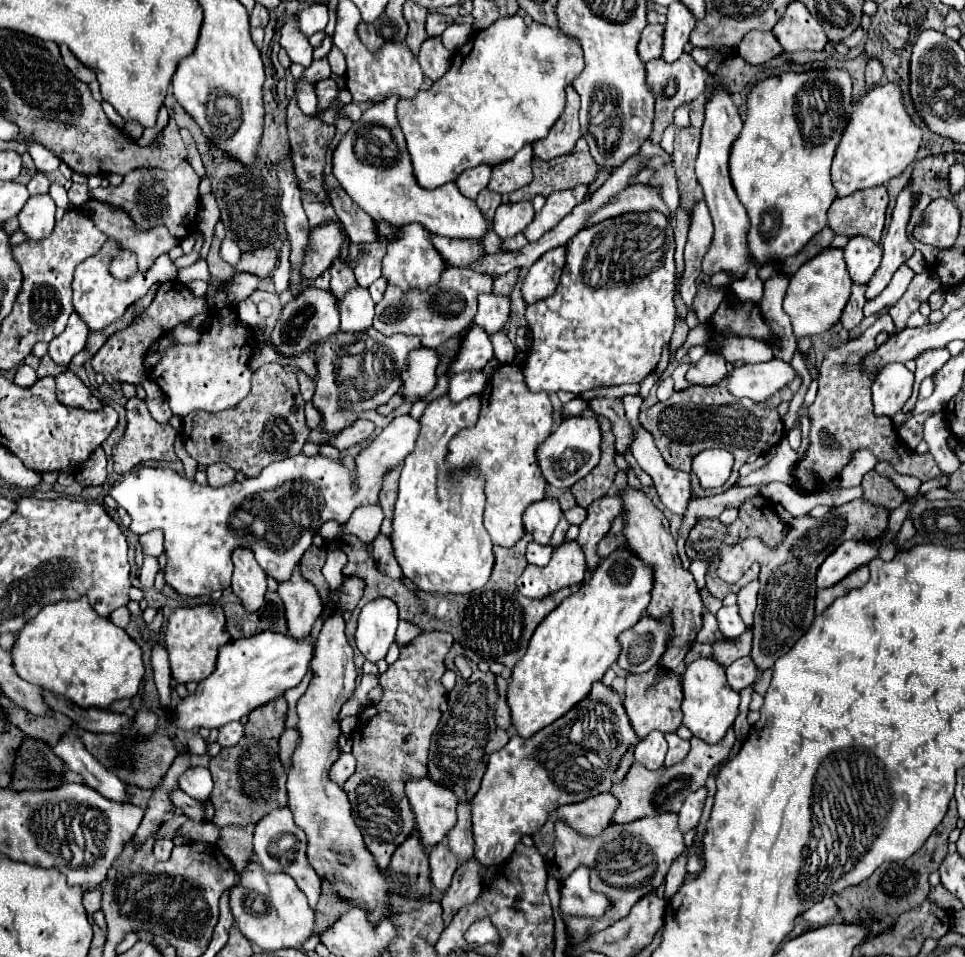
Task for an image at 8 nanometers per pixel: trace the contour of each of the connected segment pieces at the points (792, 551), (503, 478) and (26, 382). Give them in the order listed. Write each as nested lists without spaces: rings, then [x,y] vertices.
[[[854,499],[846,505],[840,505],[826,513],[820,519],[812,519],[808,515],[796,517],[788,527],[784,541],[778,547],[766,547],[760,539],[750,537],[736,545],[724,545],[718,539],[702,539],[694,541],[692,549],[698,553],[704,551],[718,551],[720,563],[716,575],[726,583],[736,583],[752,565],[754,561],[760,563],[760,591],[758,591],[758,605],[754,611],[754,641],[752,641],[752,661],[758,673],[770,669],[778,657],[786,655],[796,641],[810,629],[814,621],[814,597],[816,597],[816,571],[824,563],[824,559],[836,551],[840,543],[846,539],[856,539],[864,543],[874,543],[880,539],[882,531],[888,527],[890,509],[874,505],[866,499]]]
[[[516,363],[500,365],[488,379],[484,391],[480,393],[480,399],[482,399],[482,411],[480,411],[478,423],[472,429],[464,429],[454,435],[454,439],[450,441],[450,453],[448,453],[446,463],[450,469],[462,469],[468,463],[478,467],[478,471],[486,477],[484,527],[494,545],[514,547],[524,535],[522,515],[524,515],[526,507],[530,503],[542,501],[546,497],[546,481],[538,467],[536,449],[552,431],[552,403],[546,393],[532,393],[526,387],[522,367]]]
[[[26,364],[18,368],[14,377],[14,383],[23,388],[32,386],[37,380],[36,370]]]

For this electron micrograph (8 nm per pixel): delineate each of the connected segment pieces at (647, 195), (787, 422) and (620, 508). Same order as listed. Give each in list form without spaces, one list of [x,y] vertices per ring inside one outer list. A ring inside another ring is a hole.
[[[630,185],[624,191],[620,191],[618,195],[614,195],[612,201],[598,207],[590,215],[586,225],[596,225],[604,219],[624,215],[628,211],[648,211],[648,209],[662,211],[668,219],[671,217],[670,211],[668,207],[664,207],[664,201],[660,199],[658,191],[652,191],[652,187],[648,187],[648,185]]]
[[[800,387],[800,389],[794,393],[792,401],[790,401],[788,413],[786,413],[786,417],[782,419],[782,421],[784,421],[784,427],[786,427],[786,429],[784,429],[786,433],[798,425],[798,409],[800,409],[800,405],[802,405],[802,401],[804,401],[804,395],[806,395],[806,389]]]
[[[600,497],[586,511],[588,511],[588,517],[580,525],[578,543],[584,551],[588,571],[594,571],[600,565],[600,557],[596,551],[598,543],[608,535],[612,521],[624,513],[624,503],[620,497]]]

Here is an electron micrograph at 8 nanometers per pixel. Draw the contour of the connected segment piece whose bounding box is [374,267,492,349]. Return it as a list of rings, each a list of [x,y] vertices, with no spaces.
[[[466,267],[446,269],[444,275],[440,277],[440,283],[428,287],[426,291],[420,289],[400,291],[398,287],[388,285],[382,301],[376,303],[374,329],[378,329],[386,337],[396,333],[416,335],[420,337],[422,347],[436,349],[470,325],[470,321],[476,315],[476,297],[482,291],[492,293],[492,277],[468,271]]]

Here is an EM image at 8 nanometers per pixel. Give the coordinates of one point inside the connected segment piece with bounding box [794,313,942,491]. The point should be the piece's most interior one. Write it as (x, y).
(842, 421)

